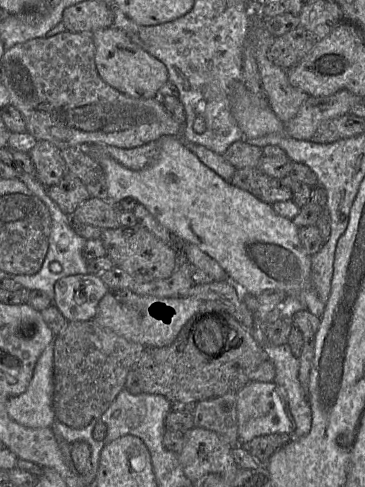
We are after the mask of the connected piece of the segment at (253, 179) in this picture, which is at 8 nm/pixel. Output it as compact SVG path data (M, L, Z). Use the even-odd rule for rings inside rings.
M257 167L237 169L231 183L270 205L293 200L290 188L283 185L279 179L266 175Z

